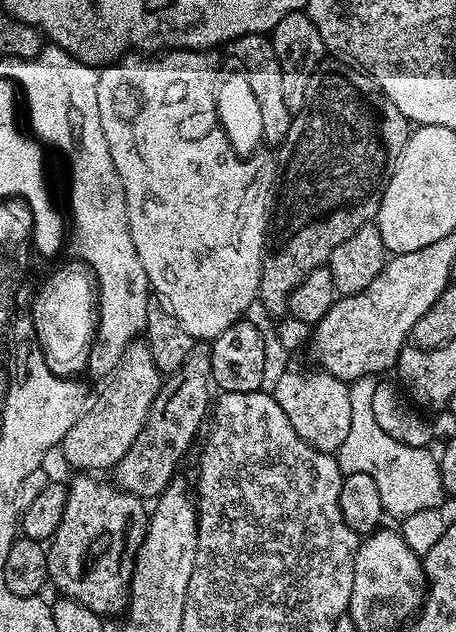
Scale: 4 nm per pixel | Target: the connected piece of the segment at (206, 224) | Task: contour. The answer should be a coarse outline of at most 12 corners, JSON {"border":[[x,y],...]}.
{"border":[[216,56],[99,70],[151,292],[197,342],[257,300],[278,161]]}

